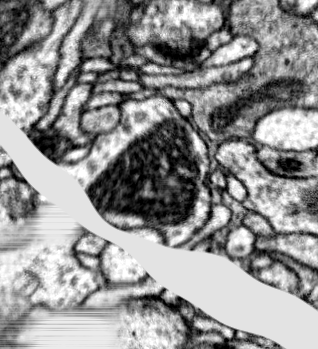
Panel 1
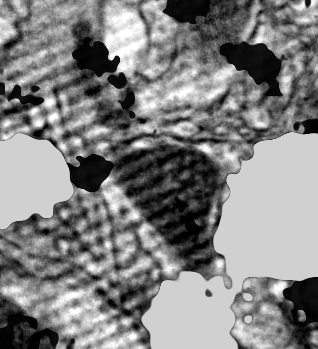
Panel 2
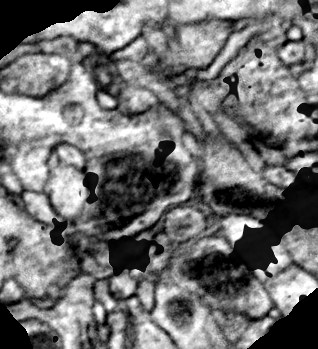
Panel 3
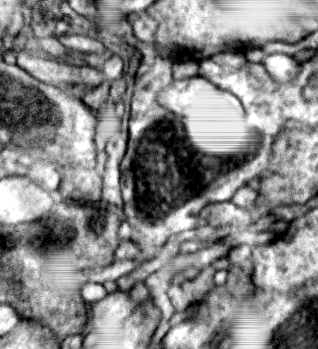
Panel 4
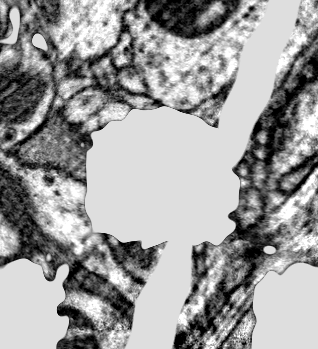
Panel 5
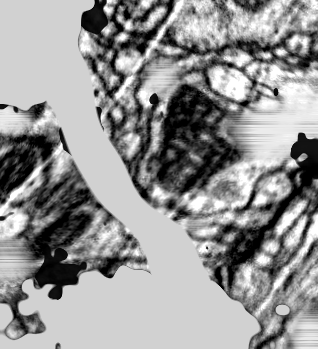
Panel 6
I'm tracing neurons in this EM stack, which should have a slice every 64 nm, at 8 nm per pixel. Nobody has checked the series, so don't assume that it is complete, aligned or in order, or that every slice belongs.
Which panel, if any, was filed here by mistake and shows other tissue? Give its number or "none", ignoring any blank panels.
5

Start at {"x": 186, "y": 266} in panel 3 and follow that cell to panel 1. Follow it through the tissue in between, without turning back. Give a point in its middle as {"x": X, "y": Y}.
{"x": 310, "y": 163}

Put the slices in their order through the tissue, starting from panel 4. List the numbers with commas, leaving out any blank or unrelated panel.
4, 2, 1, 6, 3

